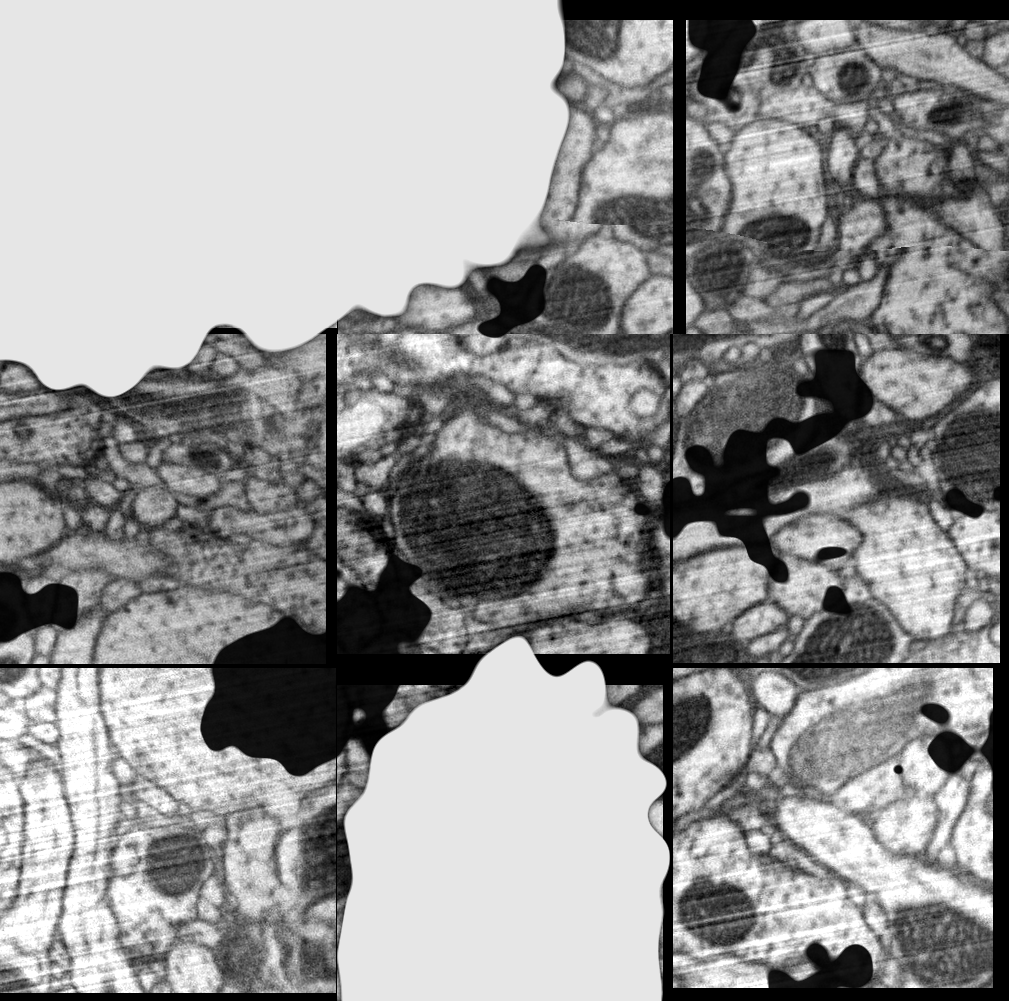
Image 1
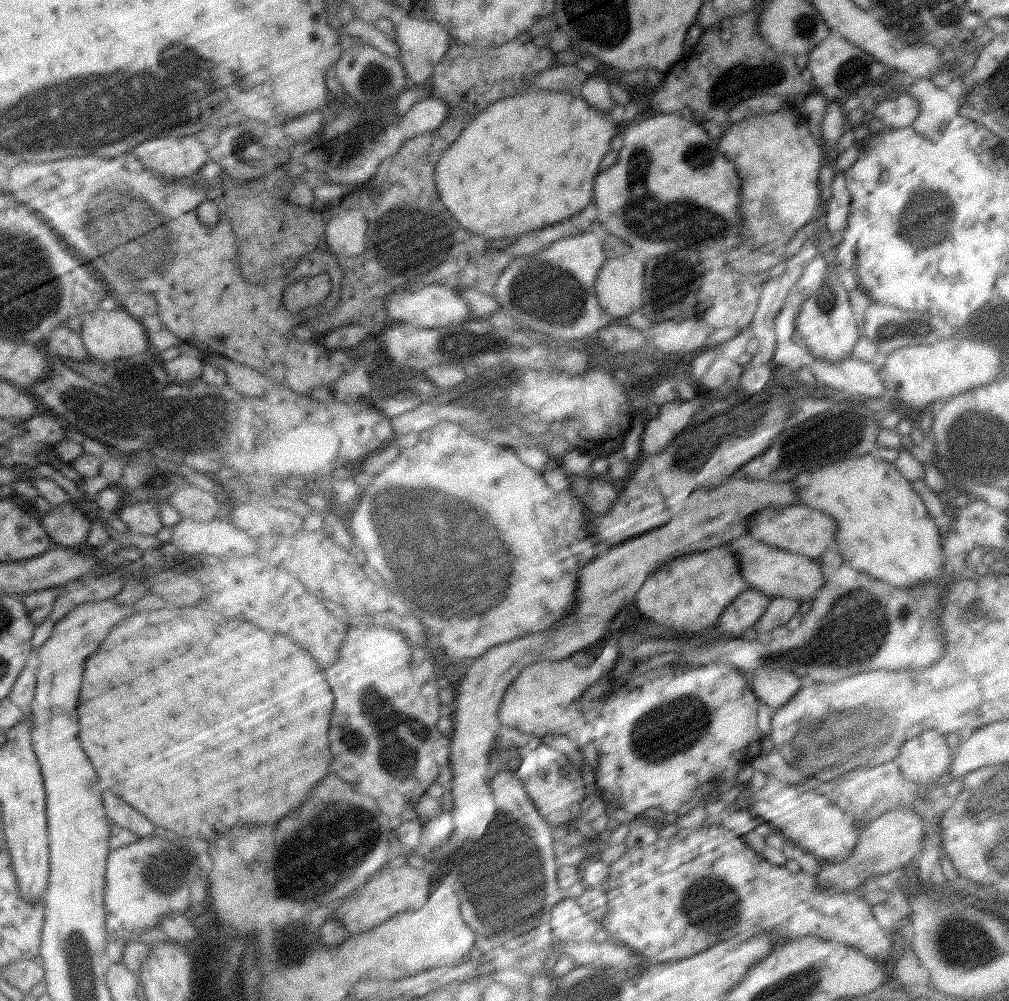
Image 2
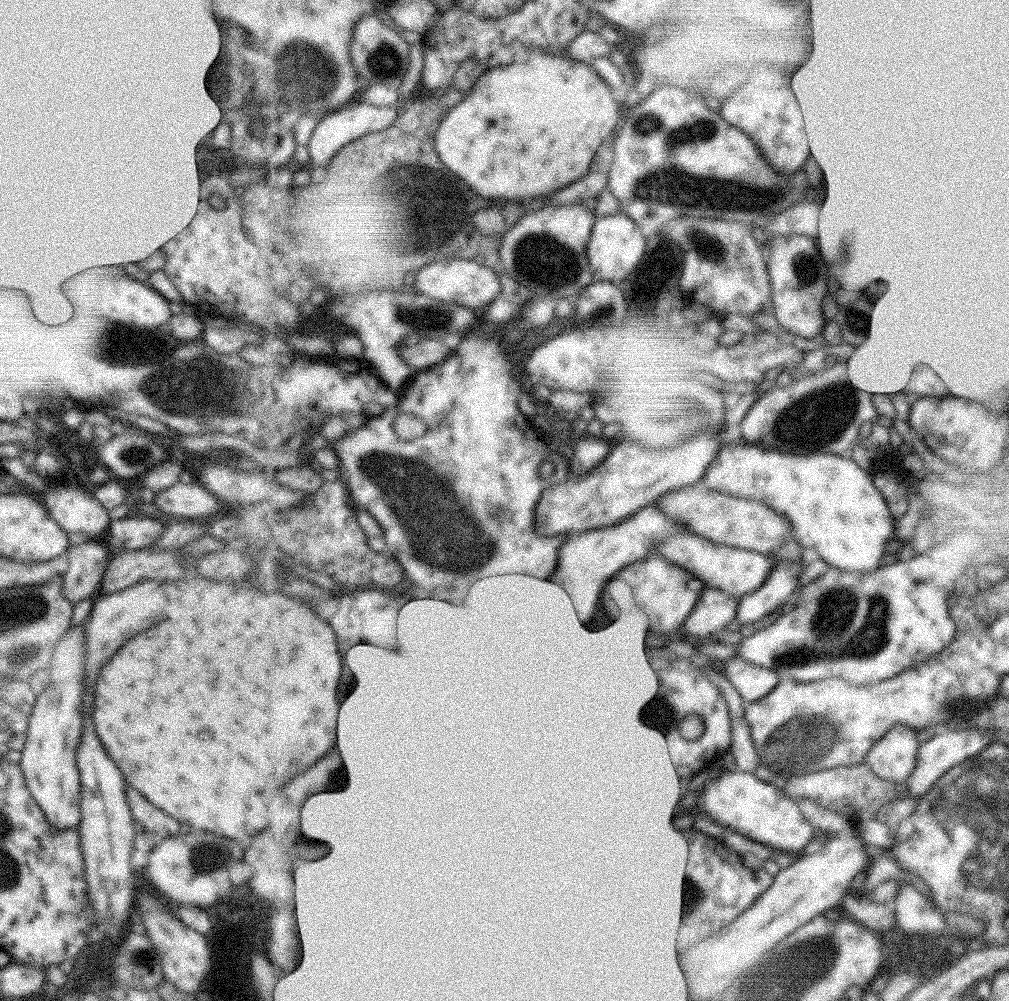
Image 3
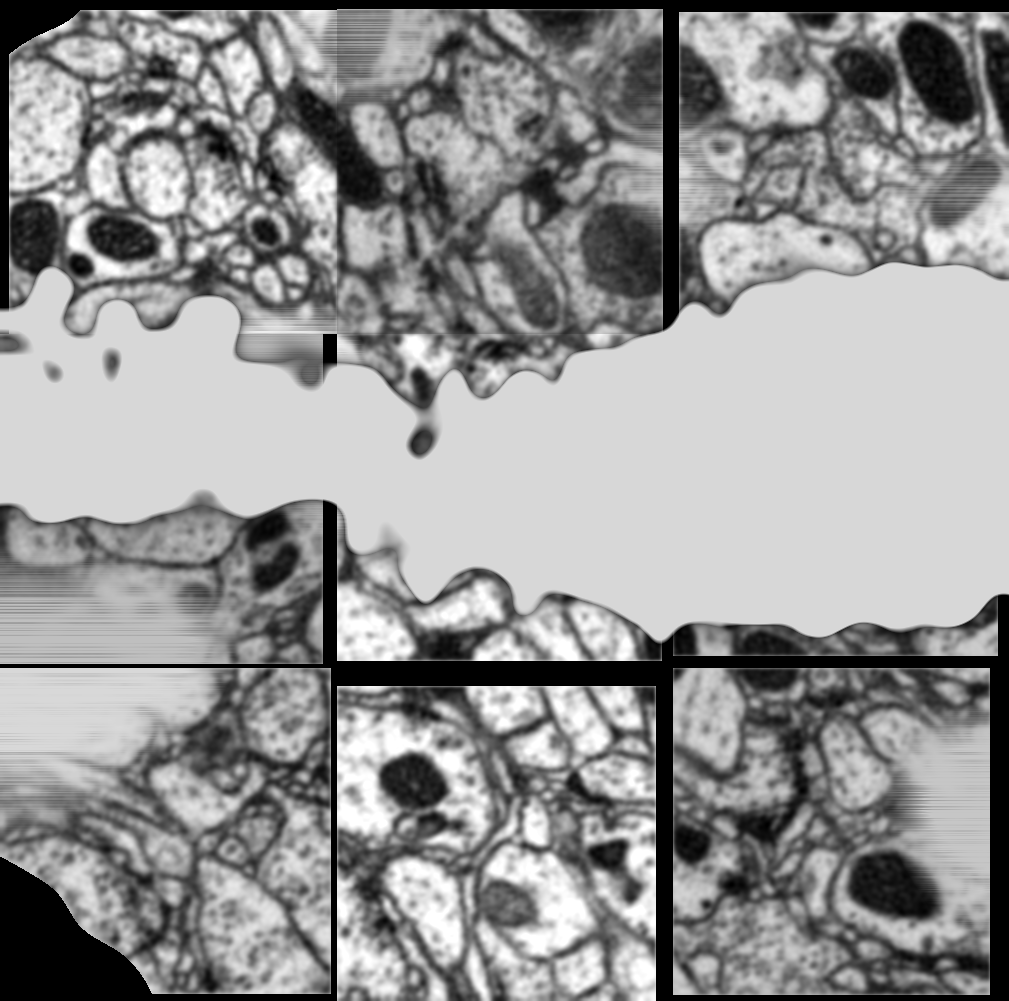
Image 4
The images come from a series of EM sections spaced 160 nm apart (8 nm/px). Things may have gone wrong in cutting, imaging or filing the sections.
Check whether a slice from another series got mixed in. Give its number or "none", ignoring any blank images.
none

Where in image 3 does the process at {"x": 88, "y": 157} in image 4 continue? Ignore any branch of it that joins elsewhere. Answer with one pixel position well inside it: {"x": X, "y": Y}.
{"x": 1, "y": 573}

